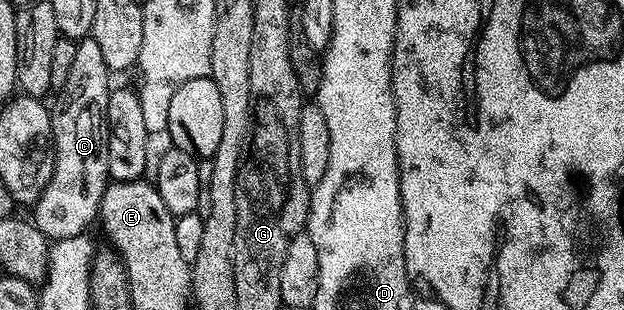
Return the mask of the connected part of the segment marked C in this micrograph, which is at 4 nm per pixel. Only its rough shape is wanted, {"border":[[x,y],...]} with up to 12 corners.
{"border":[[81,39],[50,116],[47,240],[87,233],[111,181],[112,72]]}

